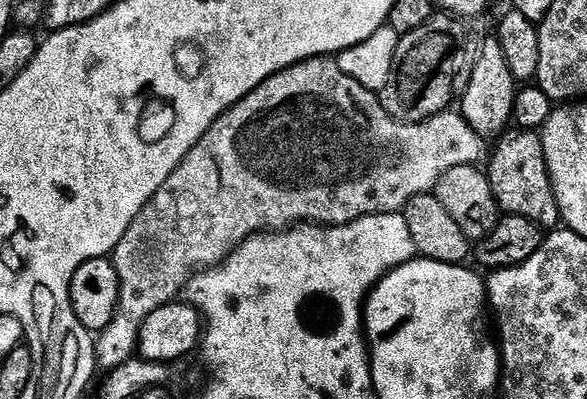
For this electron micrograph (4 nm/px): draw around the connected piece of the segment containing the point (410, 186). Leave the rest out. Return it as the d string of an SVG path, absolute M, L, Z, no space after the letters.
M318 57L316 59L304 59L302 63L296 63L293 67L284 67L282 71L276 71L270 79L265 79L262 83L259 84L258 87L255 88L251 93L247 93L247 97L243 97L239 100L234 107L229 108L229 110L224 111L215 122L213 122L213 126L210 127L209 132L198 141L196 145L194 145L191 150L187 153L187 157L183 160L178 167L174 169L171 173L171 177L167 177L167 181L162 187L157 190L156 193L153 194L152 199L150 199L149 204L143 208L142 211L138 213L135 217L135 221L129 227L129 232L124 235L121 239L121 243L118 245L117 250L115 252L115 266L117 268L117 276L119 277L119 281L121 282L121 296L119 297L119 301L117 302L117 312L115 313L115 317L111 321L111 325L107 325L107 329L105 331L100 332L96 336L97 339L97 363L101 367L105 367L104 369L112 369L115 367L123 366L129 360L134 358L135 352L137 351L137 338L139 337L139 333L141 332L141 326L143 325L143 321L147 317L151 317L151 313L155 313L155 309L159 309L160 307L165 307L167 304L174 302L178 298L177 295L181 291L181 286L188 284L190 280L192 280L195 272L198 269L208 269L210 267L215 267L219 263L225 262L226 259L229 258L230 255L233 254L234 250L241 246L242 243L245 242L246 239L252 237L252 235L260 235L262 233L272 233L274 231L280 231L282 229L288 229L294 225L324 225L326 227L338 227L339 225L343 225L344 223L350 223L351 221L355 221L356 219L362 219L363 217L367 217L368 215L391 215L394 213L404 212L405 206L407 206L411 200L413 200L416 195L424 195L426 193L432 192L434 188L436 188L437 182L439 181L439 177L443 177L443 173L447 173L447 169L455 169L456 167L467 167L470 165L477 165L482 162L486 158L487 155L487 147L485 151L485 147L483 144L482 136L478 135L477 132L472 131L469 127L469 122L465 120L459 113L454 113L452 110L442 111L441 114L436 115L435 117L431 117L430 119L424 119L422 123L399 123L396 119L393 118L392 115L389 114L388 111L385 110L384 106L378 105L377 107L373 103L368 103L366 98L367 92L364 87L359 85L359 81L351 81L351 77L347 77L347 73L343 73L339 69L339 65L337 64L336 58L333 57Z

